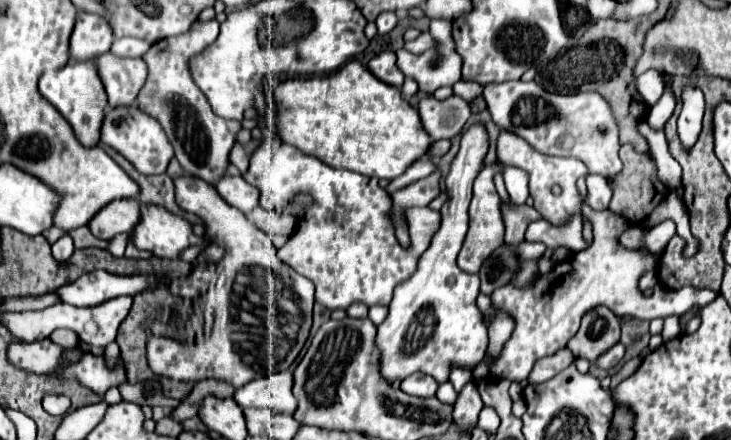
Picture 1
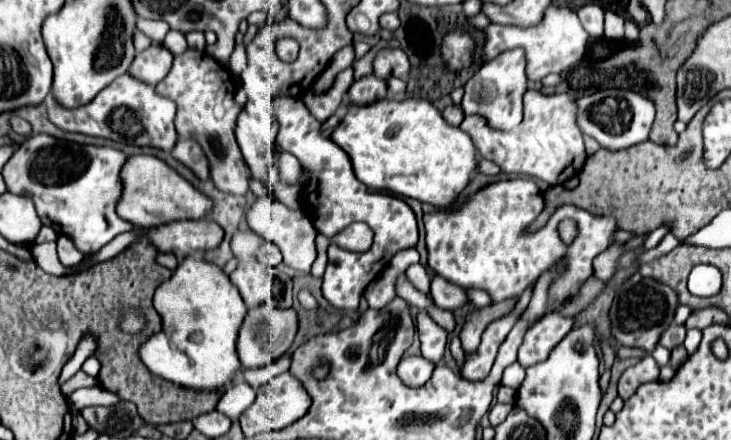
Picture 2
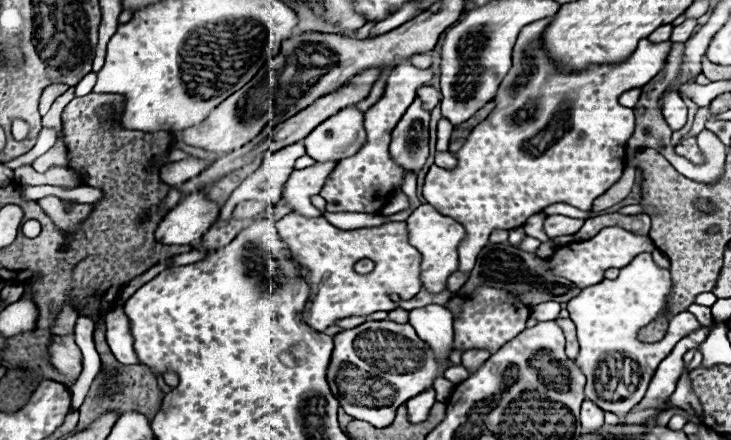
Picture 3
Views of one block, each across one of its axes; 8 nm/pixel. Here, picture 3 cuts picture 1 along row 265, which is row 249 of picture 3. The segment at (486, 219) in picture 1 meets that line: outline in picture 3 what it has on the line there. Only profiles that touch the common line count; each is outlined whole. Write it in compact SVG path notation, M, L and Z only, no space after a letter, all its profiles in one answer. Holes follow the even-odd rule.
M552 18L532 22L520 30L514 46L514 64L494 98L496 108L470 132L464 146L454 154L458 166L452 170L432 166L422 188L422 196L428 204L432 204L440 214L462 222L466 228L466 238L458 246L458 270L470 274L470 278L458 290L460 294L472 294L476 288L484 286L484 262L476 262L476 256L482 246L488 244L492 230L512 230L524 226L532 214L538 214L556 202L566 202L580 210L592 210L592 202L620 180L626 144L634 132L634 110L620 106L618 96L626 90L648 84L664 66L666 54L672 46L672 42L652 44L642 40L638 50L634 50L622 66L590 66L586 74L558 74L554 64L546 58L546 50L542 50L542 32L550 20Z

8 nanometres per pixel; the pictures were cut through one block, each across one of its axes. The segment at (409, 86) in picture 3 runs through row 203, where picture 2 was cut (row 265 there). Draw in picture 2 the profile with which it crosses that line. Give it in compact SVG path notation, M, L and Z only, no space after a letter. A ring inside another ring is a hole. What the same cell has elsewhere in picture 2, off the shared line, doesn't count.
M274 98L272 112L280 122L278 144L286 152L294 154L300 166L308 172L308 183L302 193L302 204L308 208L308 216L314 220L316 232L324 234L326 238L334 238L354 222L364 222L374 232L374 242L366 252L350 252L332 242L328 244L328 266L322 282L324 298L334 308L356 310L364 290L370 282L374 282L380 276L390 258L400 250L416 246L418 226L414 212L404 200L390 194L370 192L368 186L358 182L358 178L352 172L352 162L348 154L334 140L322 136L320 122L306 110L300 98Z

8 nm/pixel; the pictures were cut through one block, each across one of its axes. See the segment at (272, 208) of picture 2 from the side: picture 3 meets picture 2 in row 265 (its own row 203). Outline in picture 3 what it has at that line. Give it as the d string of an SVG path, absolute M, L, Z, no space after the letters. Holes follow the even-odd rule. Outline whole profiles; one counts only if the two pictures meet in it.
M316 162L310 168L294 170L284 186L284 200L292 212L298 212L304 218L320 218L322 212L312 204L312 196L320 194L330 170L334 170L336 162Z

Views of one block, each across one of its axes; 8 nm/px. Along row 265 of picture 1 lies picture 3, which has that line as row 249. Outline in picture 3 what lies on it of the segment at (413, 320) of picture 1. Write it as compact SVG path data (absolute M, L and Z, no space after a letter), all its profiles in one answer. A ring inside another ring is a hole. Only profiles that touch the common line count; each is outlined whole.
M430 204L418 206L406 222L408 222L408 230L410 230L410 242L414 242L414 246L422 252L424 290L428 290L428 292L446 290L448 276L458 270L458 244L462 242L462 238L466 234L464 226L460 222L452 220L450 216L438 214Z

